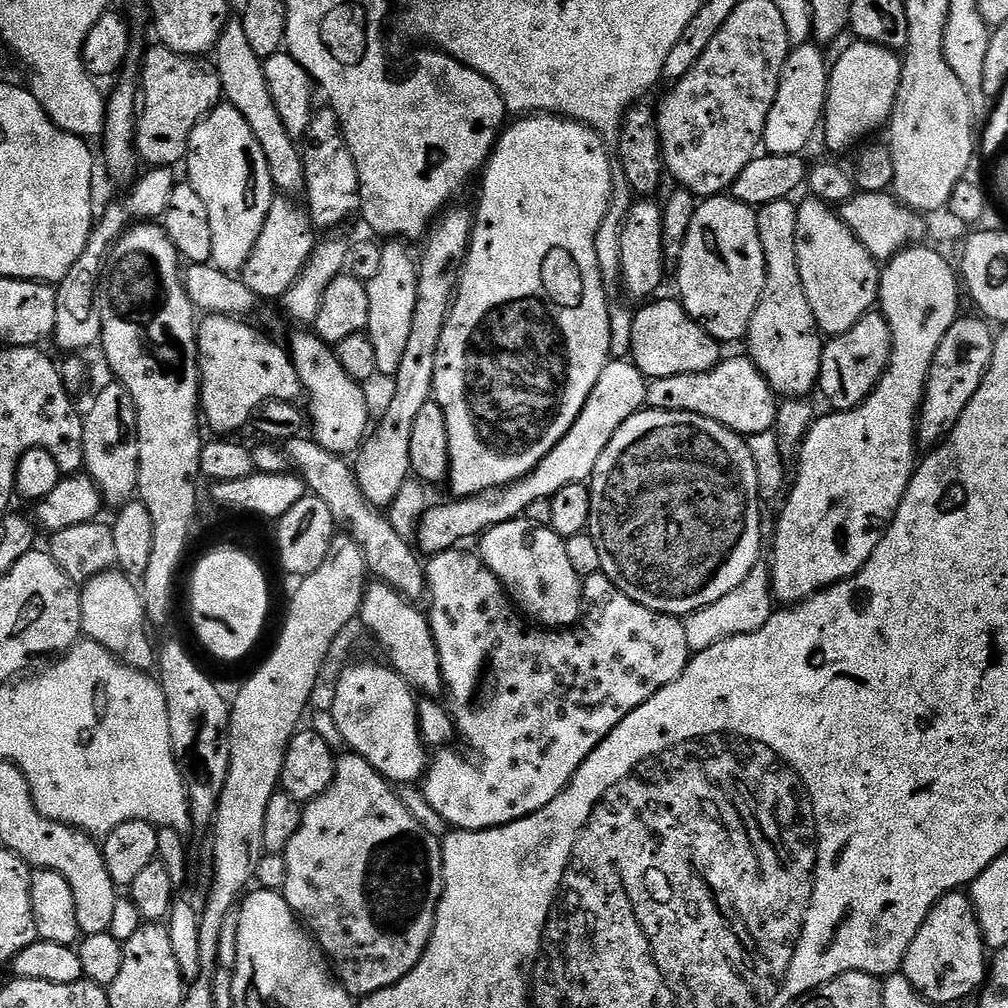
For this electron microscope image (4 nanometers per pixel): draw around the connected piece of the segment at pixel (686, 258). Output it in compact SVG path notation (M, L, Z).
M721 194L701 199L690 222L690 234L686 234L686 246L682 246L676 268L676 284L680 287L678 299L684 305L688 316L698 321L715 340L743 341L748 334L750 318L758 310L762 290L766 282L766 262L762 238L758 234L757 209Z

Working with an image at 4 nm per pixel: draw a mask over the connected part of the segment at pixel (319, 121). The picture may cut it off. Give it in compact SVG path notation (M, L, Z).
M330 106L317 107L312 114L312 121L308 127L306 143L303 145L304 169L306 170L305 191L308 201L306 207L311 216L313 225L320 228L340 228L347 220L357 219L360 212L360 179L358 166L354 166L354 154L350 154L350 146L340 129L340 119L336 111Z

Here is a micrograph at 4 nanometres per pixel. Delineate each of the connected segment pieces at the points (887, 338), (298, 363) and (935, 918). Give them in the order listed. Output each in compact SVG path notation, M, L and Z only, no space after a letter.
M879 310L868 312L846 334L833 336L825 343L820 367L819 391L824 391L831 407L838 412L848 412L858 407L876 388L884 376L892 357L892 331L884 313Z
M296 330L296 331L300 332L296 332L292 336L292 344L290 343L290 355L292 357L292 361L294 362L294 366L298 370L298 378L300 379L304 386L304 396L306 397L306 401L308 400L309 409L307 408L307 411L310 413L311 435L326 450L330 450L334 454L338 454L339 456L343 456L345 458L351 457L353 454L359 453L366 437L369 435L370 432L370 424L368 428L368 396L366 393L364 393L365 385L361 383L361 381L359 380L350 378L350 374L346 374L346 370L342 370L342 362L338 362L338 358L336 357L335 351L333 351L333 349L329 347L329 345L325 344L324 341L321 340L320 337L316 335L315 331L312 330Z
M961 891L949 892L936 901L926 922L914 936L901 973L925 1000L934 1006L952 1004L972 995L987 976L987 953L971 899Z

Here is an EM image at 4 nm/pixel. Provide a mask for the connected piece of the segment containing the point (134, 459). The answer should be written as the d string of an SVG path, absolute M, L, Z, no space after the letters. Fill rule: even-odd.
M111 382L96 396L96 401L83 413L82 450L87 475L100 487L105 505L119 506L137 495L138 482L138 414L130 390L118 382Z

